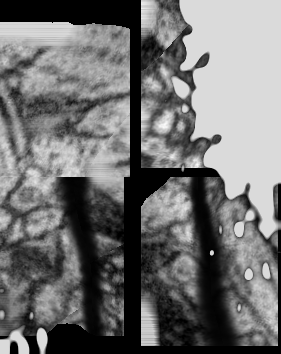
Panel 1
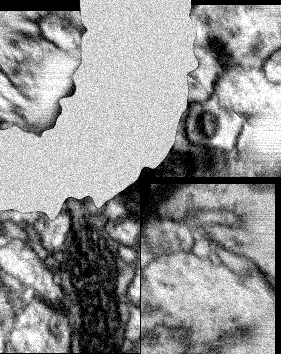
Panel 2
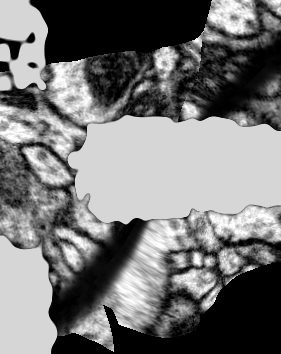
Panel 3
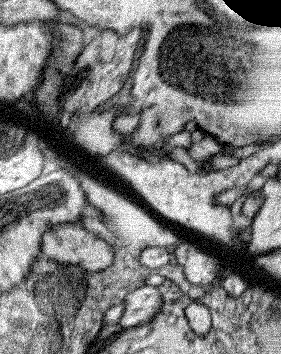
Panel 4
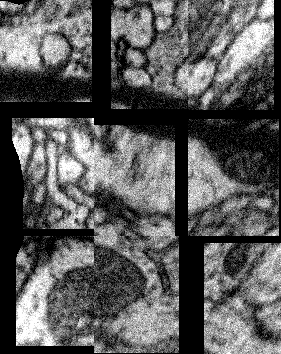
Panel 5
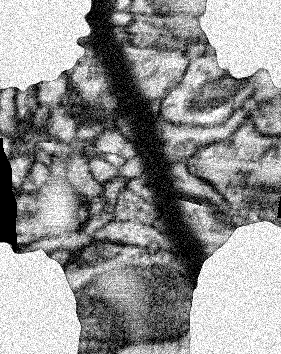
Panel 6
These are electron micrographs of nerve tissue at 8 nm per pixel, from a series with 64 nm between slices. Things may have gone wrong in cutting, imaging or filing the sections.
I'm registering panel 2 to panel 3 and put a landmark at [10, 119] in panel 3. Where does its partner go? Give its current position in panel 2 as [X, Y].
[221, 37]

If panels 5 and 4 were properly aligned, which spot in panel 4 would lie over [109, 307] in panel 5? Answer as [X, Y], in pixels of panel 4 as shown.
[201, 28]

